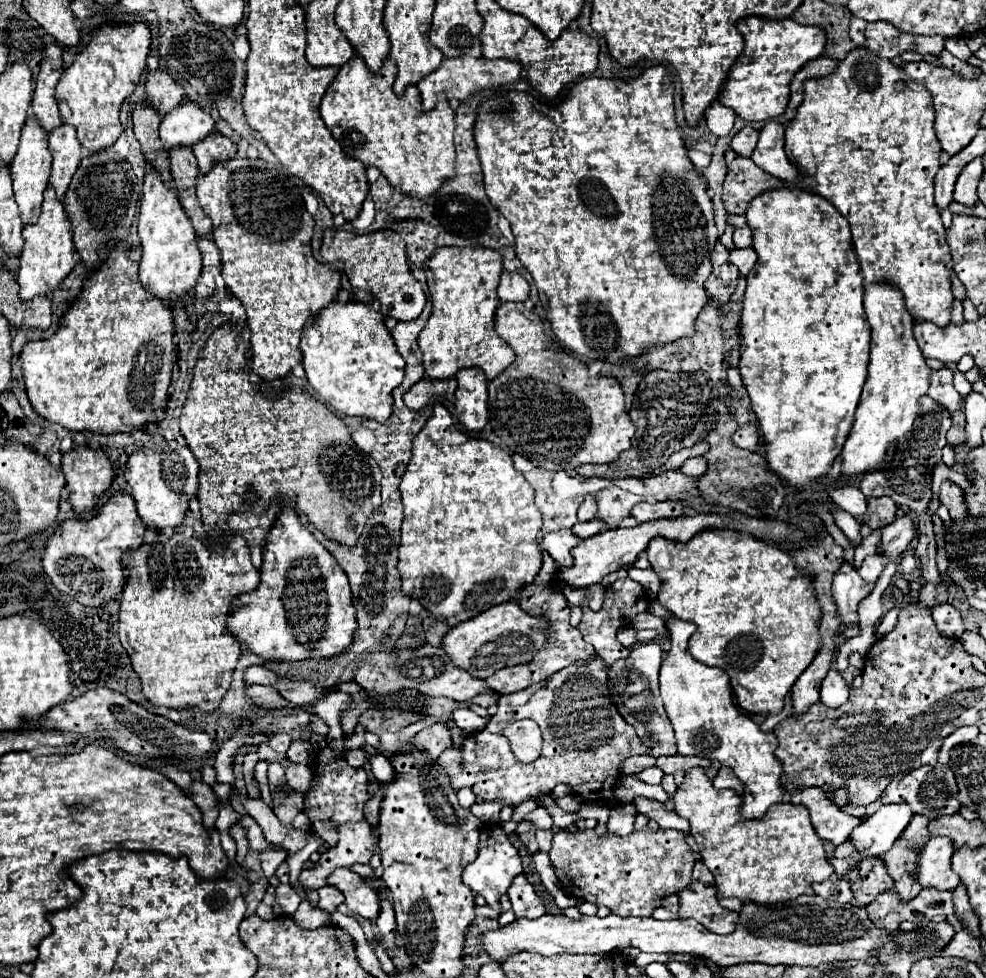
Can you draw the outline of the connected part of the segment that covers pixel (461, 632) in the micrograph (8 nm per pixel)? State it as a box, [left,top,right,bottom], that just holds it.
[441,601,547,679]

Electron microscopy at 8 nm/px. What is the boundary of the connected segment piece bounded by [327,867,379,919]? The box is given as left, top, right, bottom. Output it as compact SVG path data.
M347 867L335 869L327 877L327 885L337 887L345 895L345 905L351 913L363 919L377 919L379 915L379 895L373 887L369 887L357 873Z

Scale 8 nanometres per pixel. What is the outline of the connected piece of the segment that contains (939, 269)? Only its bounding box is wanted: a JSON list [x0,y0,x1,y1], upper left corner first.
[785,45,953,327]

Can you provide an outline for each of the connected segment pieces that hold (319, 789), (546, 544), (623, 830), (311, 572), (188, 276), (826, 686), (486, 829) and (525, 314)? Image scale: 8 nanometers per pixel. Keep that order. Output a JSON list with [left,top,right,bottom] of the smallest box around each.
[[303,747,371,847],[537,529,579,567],[607,803,637,835],[227,507,357,663],[139,167,201,303],[821,669,849,707],[463,823,523,911],[489,303,635,471]]

